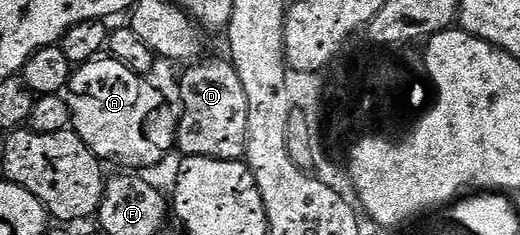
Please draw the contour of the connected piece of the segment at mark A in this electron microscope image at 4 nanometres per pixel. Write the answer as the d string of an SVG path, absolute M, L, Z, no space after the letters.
M96 57L76 66L65 88L71 111L70 130L85 141L99 160L120 163L123 169L155 167L177 147L176 108L174 111L166 97L143 79L146 78L126 67L122 59Z

